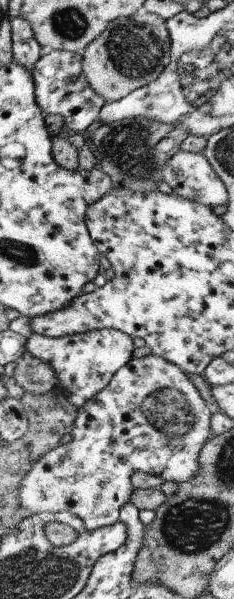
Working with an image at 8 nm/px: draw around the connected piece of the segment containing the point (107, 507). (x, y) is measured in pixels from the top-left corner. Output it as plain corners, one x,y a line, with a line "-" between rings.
152,354
140,359
130,358
111,377
105,388
76,408
70,431
72,440
43,453
22,476
17,490
19,506
30,515
68,512
83,523
83,528
90,531
115,524
120,508
129,502
134,490
131,484
132,473
157,475
162,481
176,484
194,476
198,471
200,448
211,436
210,416
198,390
174,364

